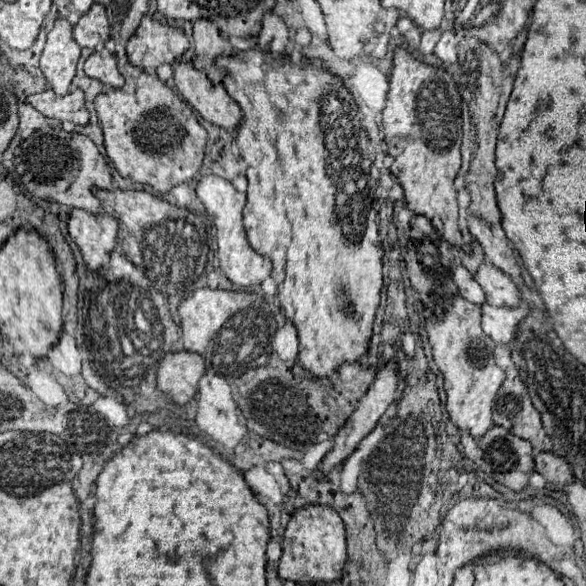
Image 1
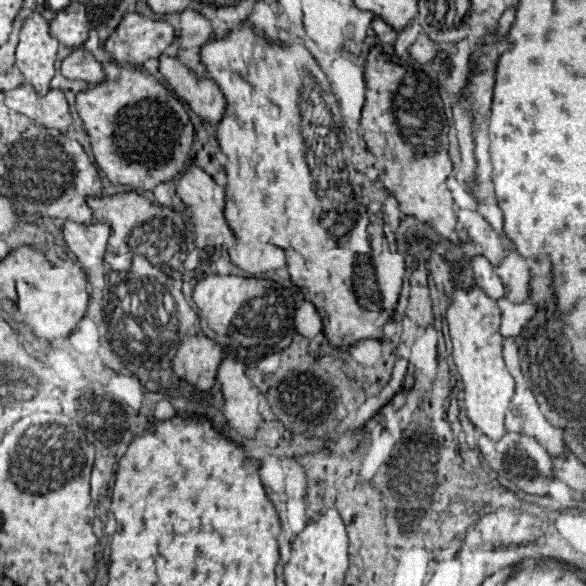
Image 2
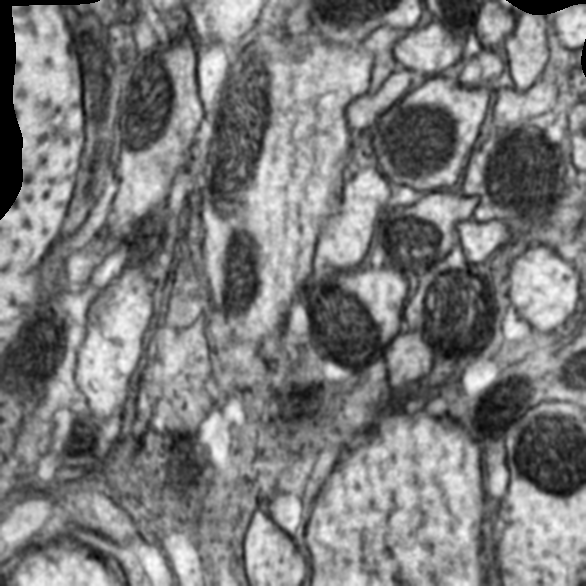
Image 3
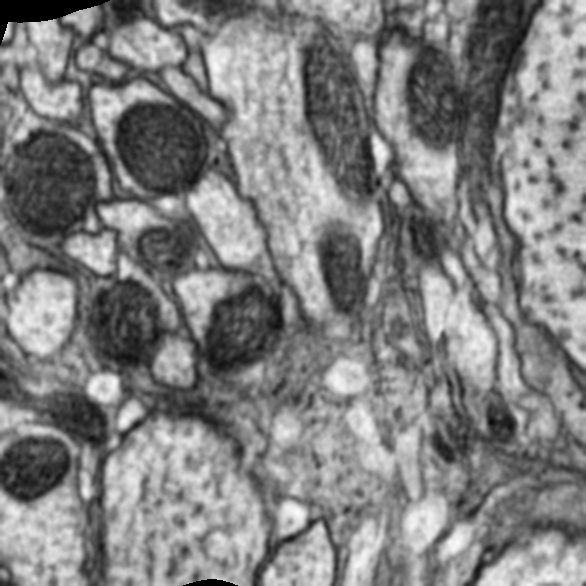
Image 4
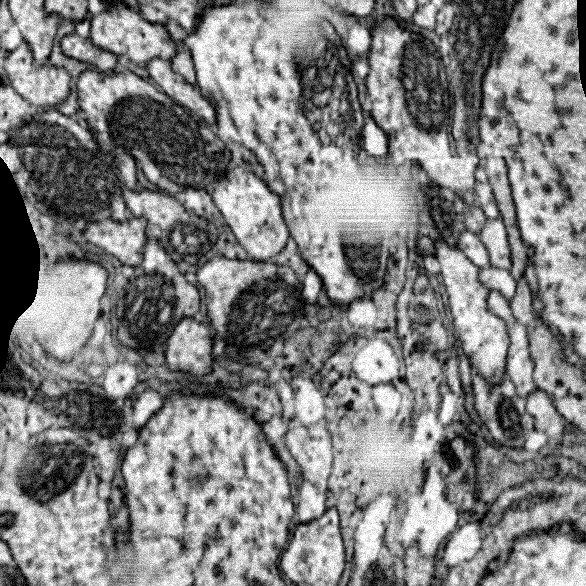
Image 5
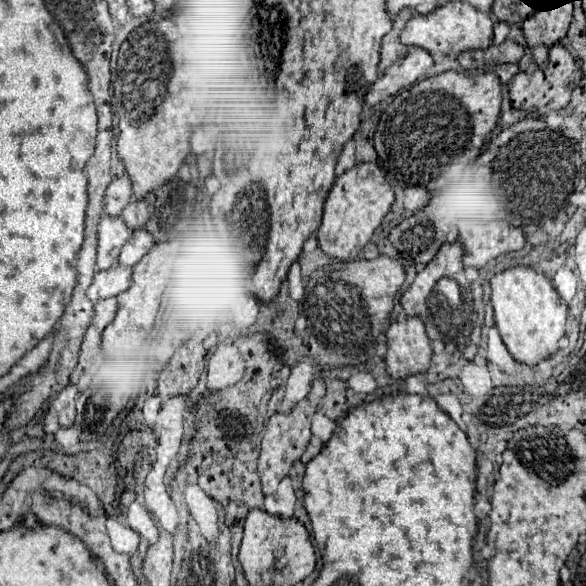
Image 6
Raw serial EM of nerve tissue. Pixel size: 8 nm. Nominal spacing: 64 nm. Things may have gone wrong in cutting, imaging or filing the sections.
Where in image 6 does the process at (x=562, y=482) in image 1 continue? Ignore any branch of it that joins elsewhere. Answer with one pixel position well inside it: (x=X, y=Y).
(x=61, y=414)

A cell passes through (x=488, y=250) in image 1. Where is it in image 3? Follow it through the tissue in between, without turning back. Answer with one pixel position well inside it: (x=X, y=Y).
(x=87, y=230)

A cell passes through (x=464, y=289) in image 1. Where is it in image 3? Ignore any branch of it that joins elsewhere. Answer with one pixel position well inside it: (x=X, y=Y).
(x=107, y=271)

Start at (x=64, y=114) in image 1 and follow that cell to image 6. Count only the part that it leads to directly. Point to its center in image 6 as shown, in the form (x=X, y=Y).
(x=546, y=91)

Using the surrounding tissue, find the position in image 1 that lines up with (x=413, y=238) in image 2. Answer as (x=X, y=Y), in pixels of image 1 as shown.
(x=419, y=231)

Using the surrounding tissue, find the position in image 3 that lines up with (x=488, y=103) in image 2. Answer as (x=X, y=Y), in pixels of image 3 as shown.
(x=87, y=105)

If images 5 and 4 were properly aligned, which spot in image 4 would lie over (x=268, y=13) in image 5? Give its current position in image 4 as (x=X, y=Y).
(x=276, y=14)

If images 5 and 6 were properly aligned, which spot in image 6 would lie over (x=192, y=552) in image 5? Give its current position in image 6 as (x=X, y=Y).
(x=421, y=545)

